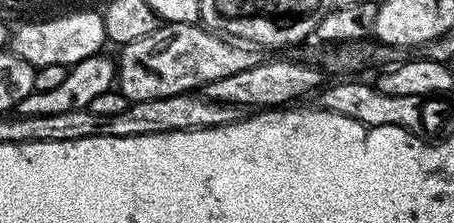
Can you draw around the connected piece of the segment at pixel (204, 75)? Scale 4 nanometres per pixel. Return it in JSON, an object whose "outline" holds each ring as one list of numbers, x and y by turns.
{"outline":[[163,23,148,38,140,38,131,44,121,45,122,57,116,60,116,88,124,94,127,102,147,100,148,98,168,98,178,92,193,92,205,89,208,82,216,78,228,78,228,74,237,74,239,70,248,70,248,66,262,63,264,56,257,47,243,46,233,39,202,27,201,23,168,24]]}

